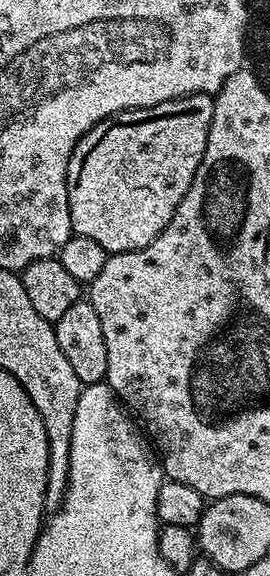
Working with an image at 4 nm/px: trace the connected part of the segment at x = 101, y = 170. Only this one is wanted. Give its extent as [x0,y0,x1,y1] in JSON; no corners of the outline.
[67,92,213,254]

